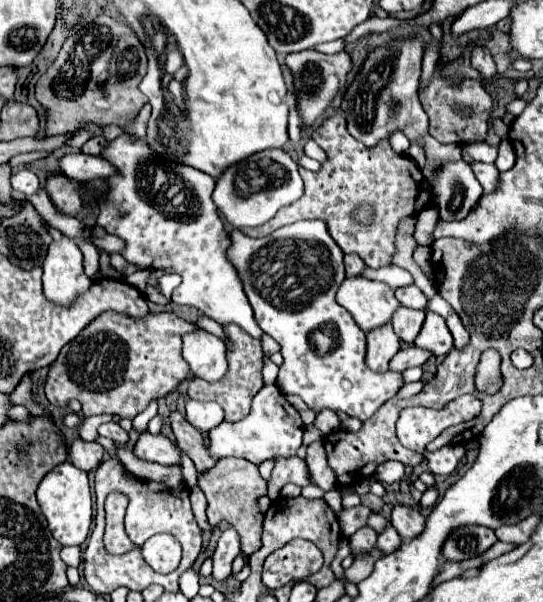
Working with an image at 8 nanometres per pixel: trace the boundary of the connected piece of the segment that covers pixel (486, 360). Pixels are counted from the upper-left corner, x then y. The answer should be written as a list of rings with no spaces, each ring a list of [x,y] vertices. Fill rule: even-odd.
[[[486,350],[480,356],[480,364],[474,376],[474,386],[478,392],[496,394],[502,388],[502,372],[500,372],[500,354],[496,350]]]

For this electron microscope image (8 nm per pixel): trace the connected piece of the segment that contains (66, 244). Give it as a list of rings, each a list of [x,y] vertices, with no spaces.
[[[70,238],[54,240],[48,246],[42,268],[44,294],[48,294],[48,300],[60,306],[68,306],[80,292],[86,292],[92,284],[82,268],[82,252]]]

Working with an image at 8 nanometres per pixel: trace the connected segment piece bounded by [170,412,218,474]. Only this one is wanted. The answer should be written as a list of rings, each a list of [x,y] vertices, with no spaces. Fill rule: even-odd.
[[[178,412],[170,414],[170,424],[172,424],[172,430],[176,434],[178,448],[186,456],[190,456],[190,460],[194,462],[194,466],[196,466],[196,470],[200,474],[208,472],[218,462],[218,458],[210,456],[206,440],[204,440],[204,434],[198,428],[194,428],[192,424],[188,424],[186,418],[180,416]]]

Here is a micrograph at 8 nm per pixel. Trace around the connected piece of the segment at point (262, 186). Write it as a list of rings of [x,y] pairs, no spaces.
[[[260,150],[228,166],[216,180],[212,198],[230,228],[246,228],[266,224],[282,206],[296,202],[302,192],[304,184],[298,174],[298,164],[284,150]]]

